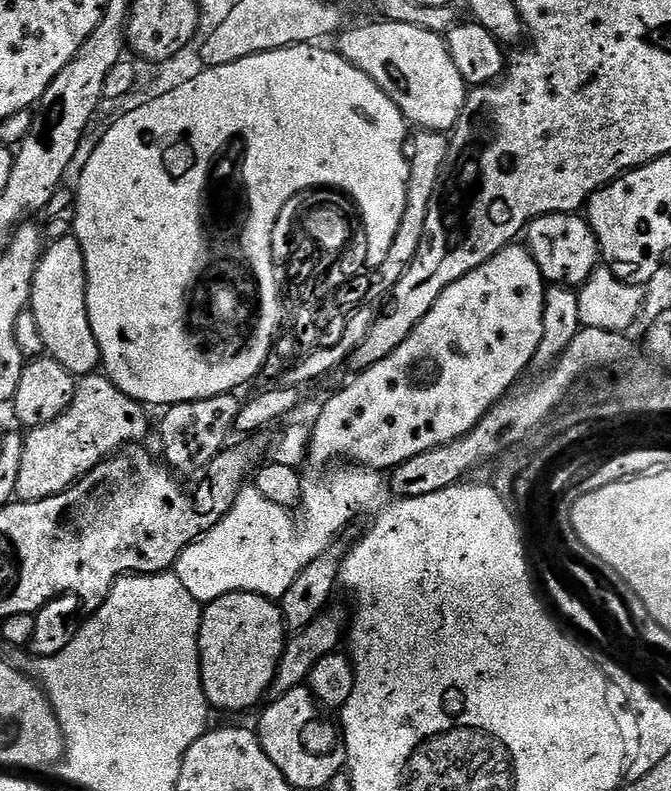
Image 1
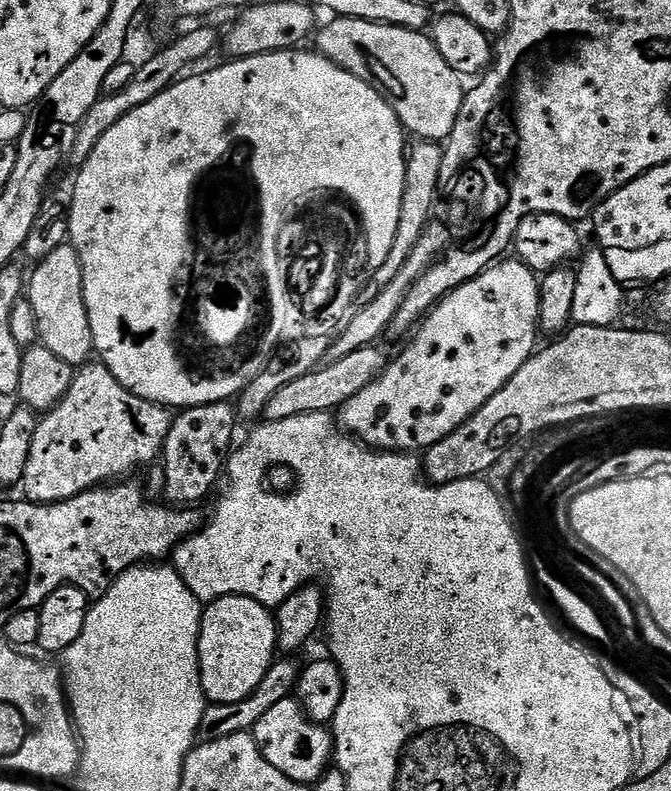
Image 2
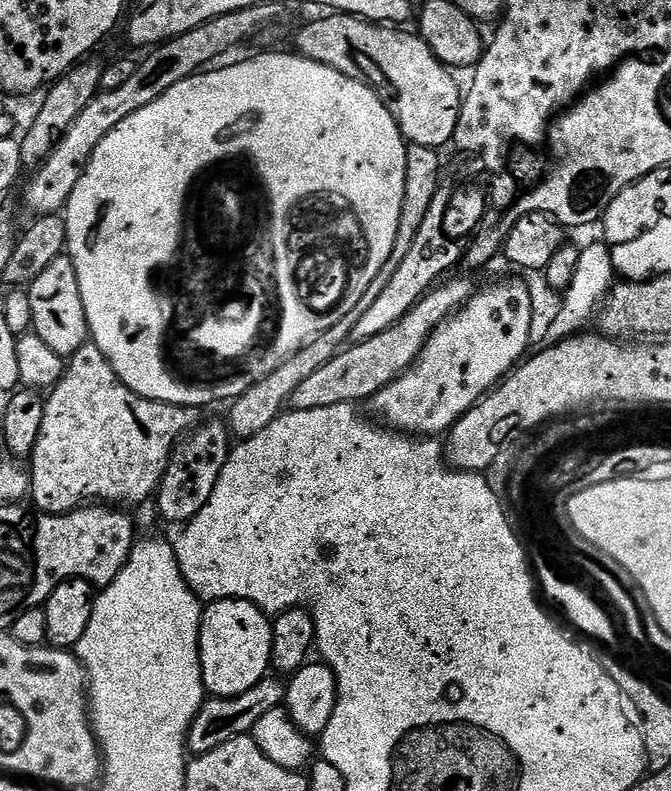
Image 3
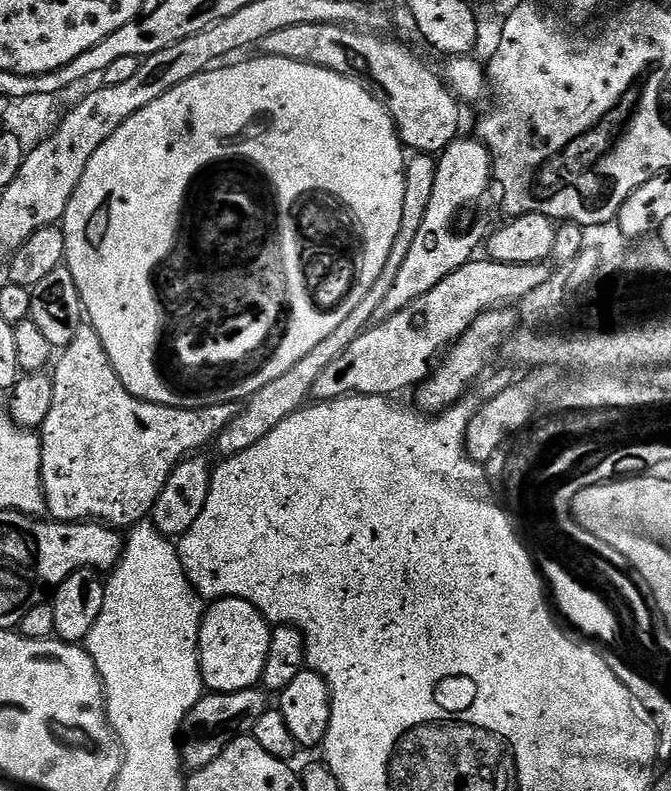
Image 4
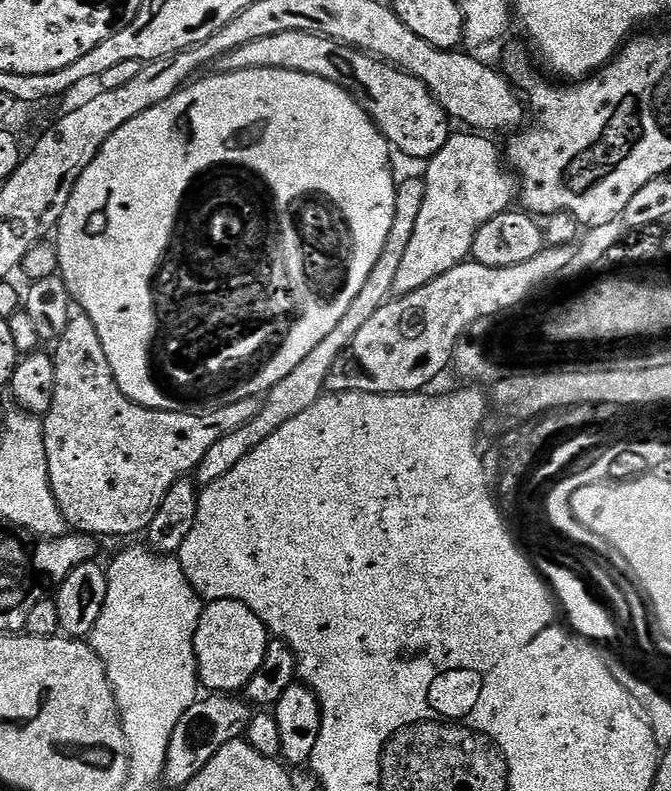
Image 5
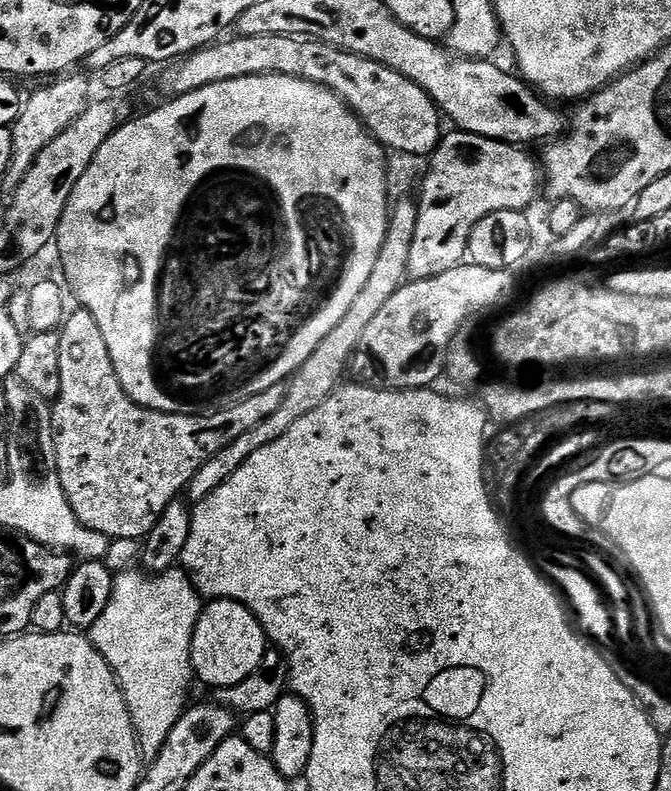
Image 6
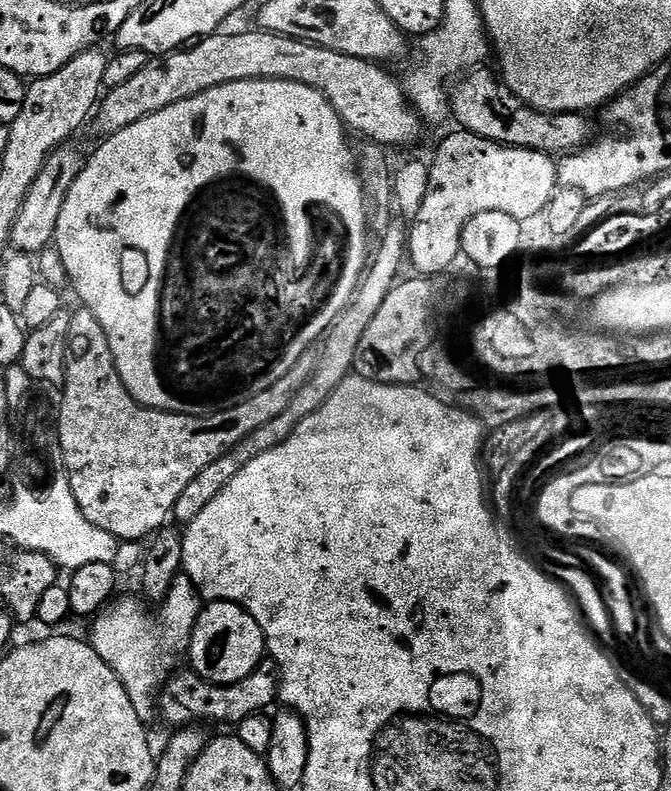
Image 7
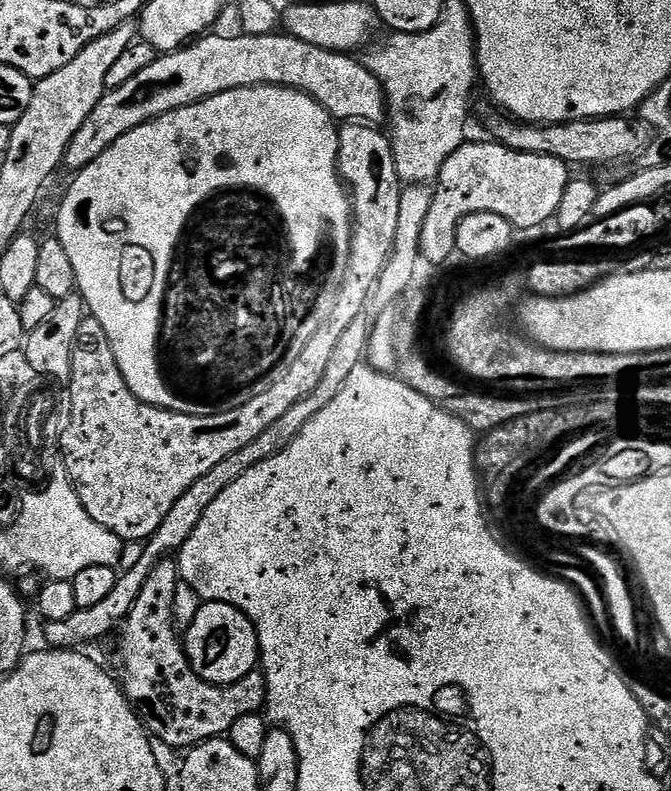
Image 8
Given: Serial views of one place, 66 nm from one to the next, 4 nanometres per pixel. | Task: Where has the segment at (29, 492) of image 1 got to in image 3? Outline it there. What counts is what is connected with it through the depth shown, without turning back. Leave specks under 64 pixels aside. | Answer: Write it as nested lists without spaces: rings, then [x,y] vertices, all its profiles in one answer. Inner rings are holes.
[[[89,342],[81,346],[75,354],[67,361],[64,376],[56,383],[56,387],[47,393],[44,402],[44,417],[42,418],[42,430],[38,434],[38,442],[34,446],[30,457],[30,500],[33,500],[35,511],[46,516],[65,516],[67,512],[72,512],[78,507],[87,505],[89,502],[96,502],[101,496],[103,503],[108,506],[128,506],[124,504],[144,504],[155,497],[160,479],[168,468],[168,460],[172,452],[176,449],[181,439],[188,435],[197,424],[201,423],[202,412],[198,408],[183,408],[177,404],[163,404],[142,398],[138,394],[131,392],[128,387],[118,378],[118,374],[110,366],[110,362],[98,350],[96,345]]]

